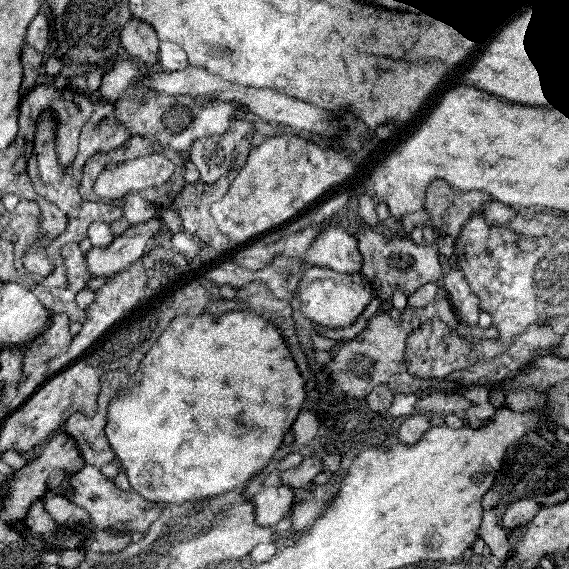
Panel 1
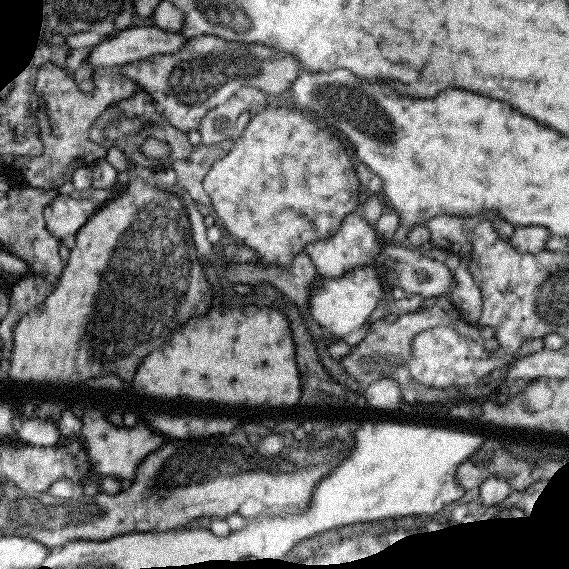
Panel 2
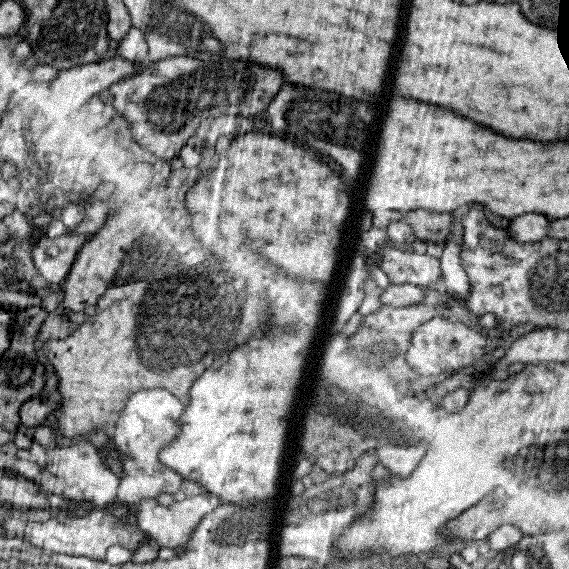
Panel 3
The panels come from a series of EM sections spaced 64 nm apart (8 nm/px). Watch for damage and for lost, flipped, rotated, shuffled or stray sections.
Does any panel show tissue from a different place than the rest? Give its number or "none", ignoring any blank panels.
none

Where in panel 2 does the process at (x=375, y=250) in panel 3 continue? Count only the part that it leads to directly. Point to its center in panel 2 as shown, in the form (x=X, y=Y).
(x=462, y=153)

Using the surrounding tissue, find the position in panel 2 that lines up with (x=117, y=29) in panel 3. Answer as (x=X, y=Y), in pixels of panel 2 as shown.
(x=144, y=1)

